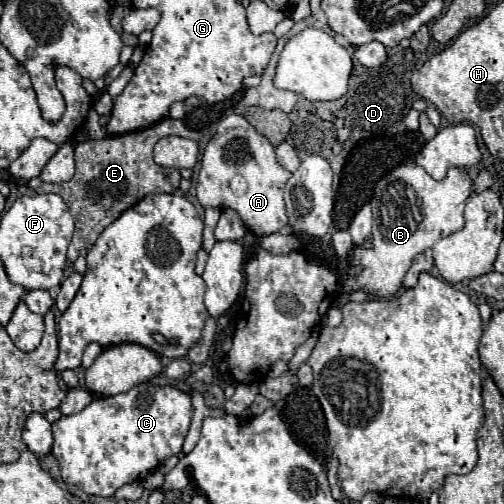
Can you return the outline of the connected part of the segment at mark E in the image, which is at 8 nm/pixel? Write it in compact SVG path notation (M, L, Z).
M163 119L157 125L125 135L109 135L103 139L91 139L87 143L79 143L75 147L75 175L59 183L57 187L47 185L41 177L29 181L29 187L35 193L57 193L69 207L75 219L75 233L69 245L67 263L73 265L79 255L87 255L87 251L95 245L101 231L119 219L127 209L137 205L145 195L151 193L175 193L181 181L177 169L161 167L153 161L153 145L169 135L181 136L195 141L201 139L201 131L189 129L181 119Z

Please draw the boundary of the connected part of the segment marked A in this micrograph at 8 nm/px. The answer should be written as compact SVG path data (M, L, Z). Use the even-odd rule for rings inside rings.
M233 113L219 123L217 133L205 147L197 179L197 199L205 209L233 209L253 235L263 237L287 225L283 189L289 177L291 173L277 163L275 149L269 141L261 137L245 117Z

